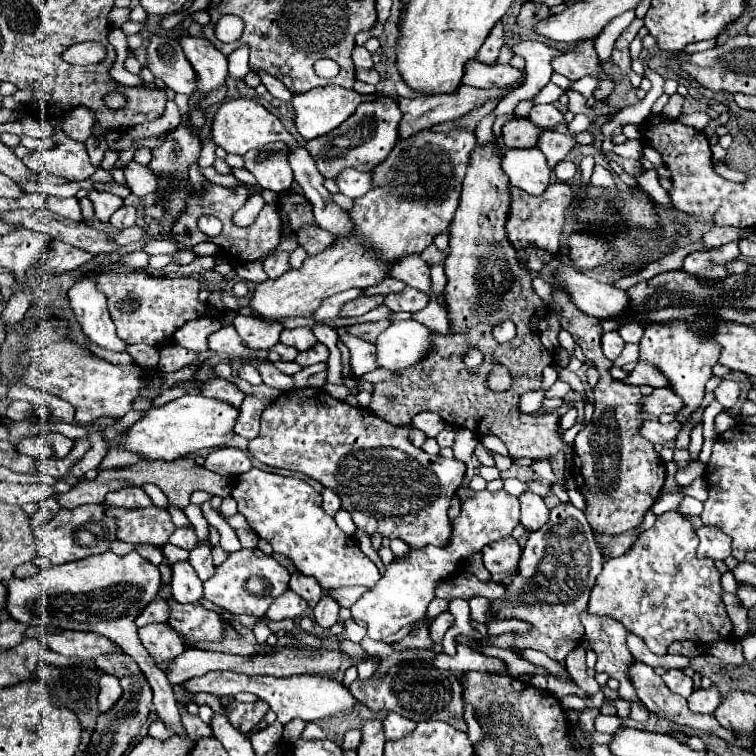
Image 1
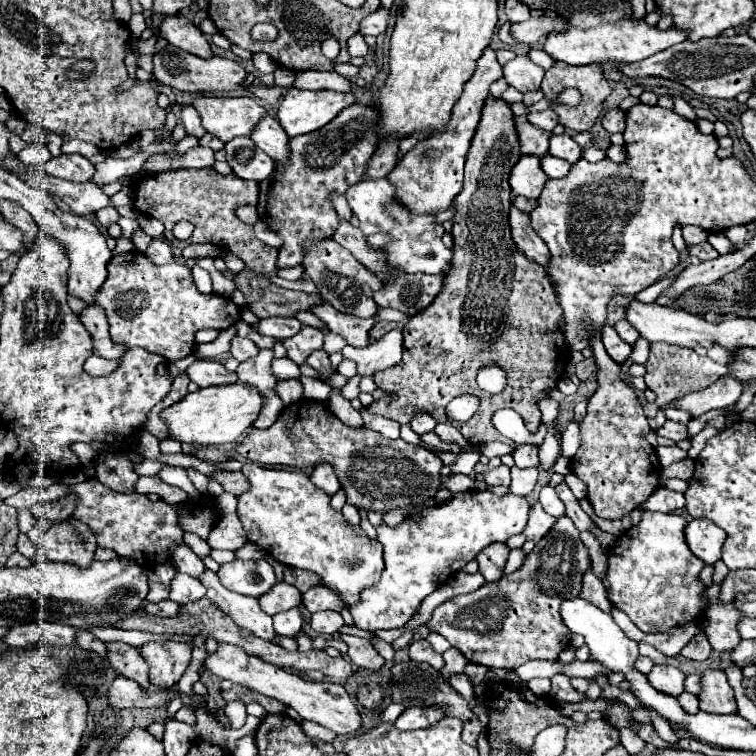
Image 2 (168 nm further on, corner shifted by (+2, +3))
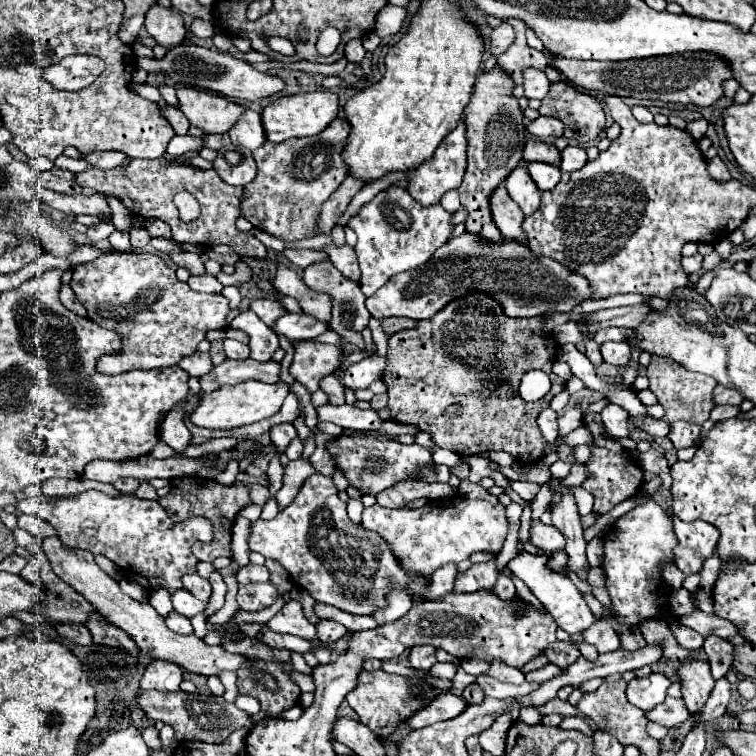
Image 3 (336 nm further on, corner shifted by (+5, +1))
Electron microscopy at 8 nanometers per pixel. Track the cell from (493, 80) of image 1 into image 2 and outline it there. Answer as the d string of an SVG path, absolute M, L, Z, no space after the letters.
M519 55L513 61L503 65L505 81L509 83L509 87L515 87L521 93L539 89L543 75L545 75L545 71L541 67L537 67L527 55Z

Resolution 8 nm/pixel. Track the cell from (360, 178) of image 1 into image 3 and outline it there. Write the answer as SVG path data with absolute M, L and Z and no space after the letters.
M400 187L380 191L370 203L366 203L358 211L356 217L350 219L348 227L352 227L358 235L358 243L354 249L362 271L360 287L366 297L386 285L392 275L416 269L418 265L426 263L432 253L450 239L454 231L452 213L448 213L440 203L424 207L414 201L406 189Z

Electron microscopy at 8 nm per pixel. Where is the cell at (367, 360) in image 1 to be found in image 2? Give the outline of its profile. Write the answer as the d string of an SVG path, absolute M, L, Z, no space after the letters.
M329 303L315 305L311 311L321 321L325 321L333 333L341 335L347 341L347 345L351 345L351 347L367 347L370 344L368 333L369 329L373 327L373 323L377 321L377 315L371 315L369 319L359 319L355 315L345 315L345 313L337 311Z

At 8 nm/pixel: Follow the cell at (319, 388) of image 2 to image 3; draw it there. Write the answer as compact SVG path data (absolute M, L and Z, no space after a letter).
M314 341L296 343L290 373L296 381L306 385L310 393L314 393L316 389L320 389L322 377L332 375L336 369L340 369L344 357L346 355L340 345L324 345Z

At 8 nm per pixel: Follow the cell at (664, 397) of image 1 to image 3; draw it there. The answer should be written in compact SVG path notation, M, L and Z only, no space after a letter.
M718 385L714 389L714 403L716 405L740 405L742 399L744 399L744 395L738 389L724 387L724 385Z

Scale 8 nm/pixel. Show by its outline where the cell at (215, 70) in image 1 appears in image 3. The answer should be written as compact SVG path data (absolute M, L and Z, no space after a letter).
M158 3L150 5L144 27L158 41L158 45L164 45L164 47L178 45L186 35L182 15L176 9L166 9L166 7L160 7Z

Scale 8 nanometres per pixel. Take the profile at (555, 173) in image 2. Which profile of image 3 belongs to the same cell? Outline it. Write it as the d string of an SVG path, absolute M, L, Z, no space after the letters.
M528 163L528 173L532 181L538 185L540 191L550 191L560 181L560 169L554 165L542 165L542 163Z

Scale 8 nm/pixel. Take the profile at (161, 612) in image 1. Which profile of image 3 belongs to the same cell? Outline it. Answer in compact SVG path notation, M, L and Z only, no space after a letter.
M172 611L172 613L170 613L170 617L166 619L166 625L168 625L172 631L176 631L176 633L192 635L192 623L190 623L186 617L178 615L176 611Z

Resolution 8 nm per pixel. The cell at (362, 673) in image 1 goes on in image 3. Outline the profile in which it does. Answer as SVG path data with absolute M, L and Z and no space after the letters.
M448 563L448 565L442 565L440 569L436 569L432 575L432 587L430 587L430 593L426 599L438 599L438 597L450 593L456 575L458 575L456 563Z

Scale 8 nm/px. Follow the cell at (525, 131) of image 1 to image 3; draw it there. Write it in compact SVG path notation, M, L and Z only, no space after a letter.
M528 141L524 147L524 161L540 161L548 165L560 167L560 151L550 145L550 143L540 143L540 141Z

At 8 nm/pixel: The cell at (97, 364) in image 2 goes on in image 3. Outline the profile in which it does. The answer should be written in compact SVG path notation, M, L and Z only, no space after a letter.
M102 253L98 259L72 269L72 291L88 311L88 319L114 329L124 343L122 357L98 361L100 373L122 373L130 369L152 369L176 365L212 329L222 329L230 313L228 299L220 293L198 293L178 281L174 269L152 253Z

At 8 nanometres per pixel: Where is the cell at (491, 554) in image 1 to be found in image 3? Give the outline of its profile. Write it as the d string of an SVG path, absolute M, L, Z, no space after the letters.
M496 561L488 563L476 563L468 571L458 573L454 581L454 593L474 593L480 589L492 589L498 579Z

